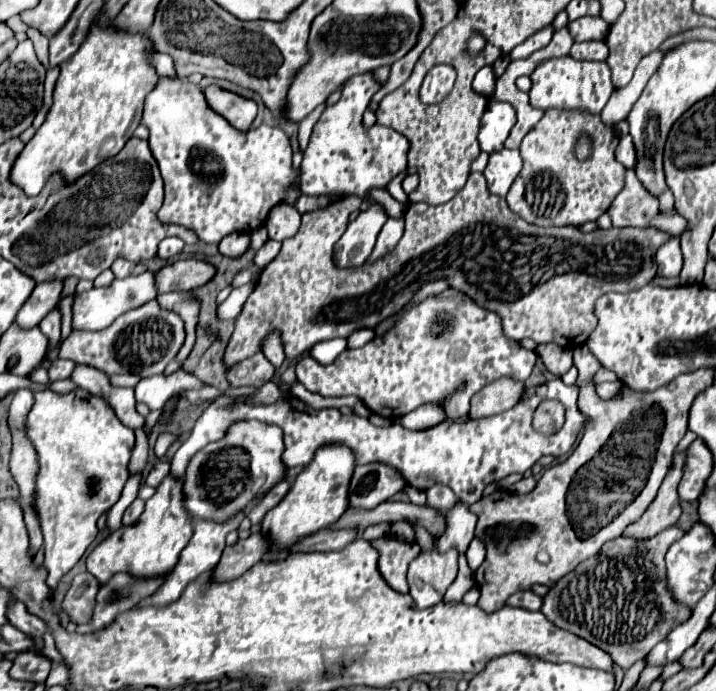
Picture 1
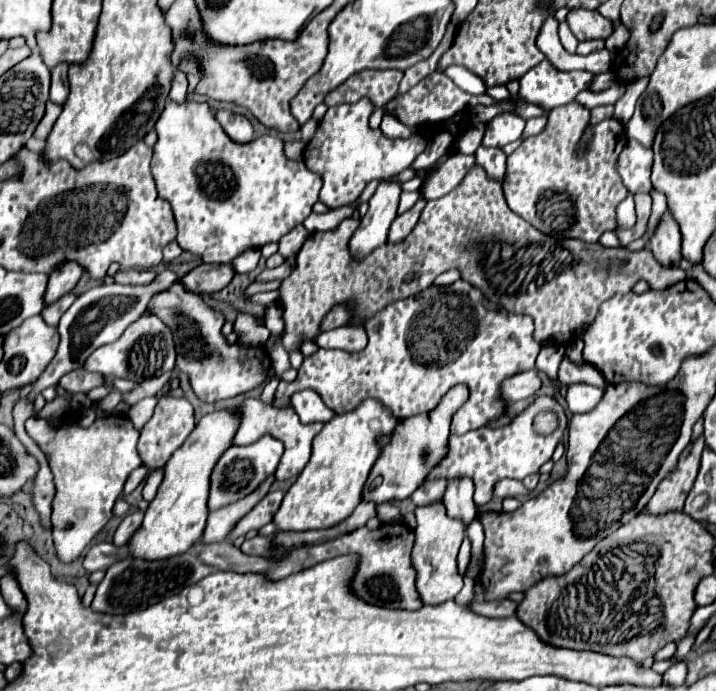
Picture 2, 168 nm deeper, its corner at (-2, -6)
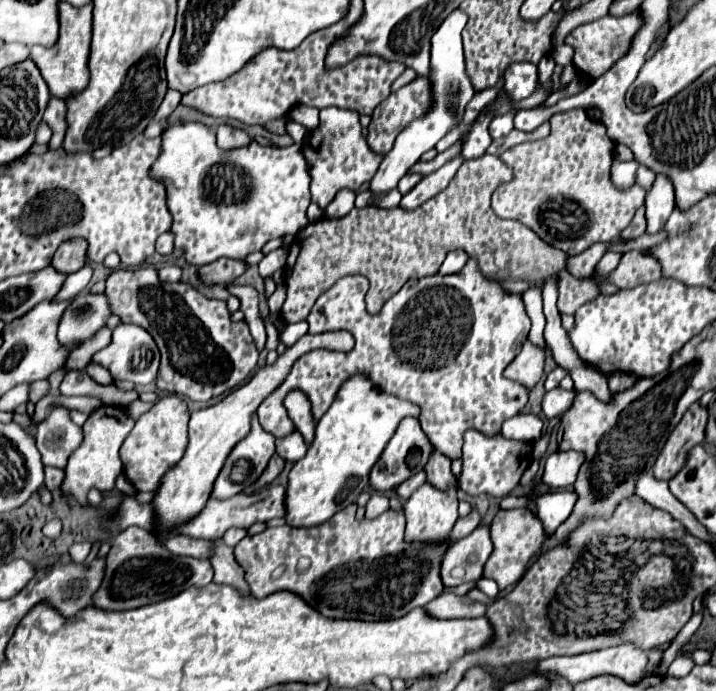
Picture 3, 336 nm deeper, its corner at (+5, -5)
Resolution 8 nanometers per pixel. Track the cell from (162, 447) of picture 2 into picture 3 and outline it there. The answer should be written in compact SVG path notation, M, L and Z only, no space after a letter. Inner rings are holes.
M175 394L155 402L151 410L135 422L135 428L121 446L121 460L127 478L139 492L153 492L159 486L161 476L183 458L183 452L187 448L187 422L187 402Z

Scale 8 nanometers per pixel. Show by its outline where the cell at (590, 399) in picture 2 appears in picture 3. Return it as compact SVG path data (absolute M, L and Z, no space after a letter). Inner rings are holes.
M563 388L547 392L543 398L543 414L547 414L549 420L553 420L555 416L563 416L571 408L571 402L575 402L575 394L577 394L575 390L563 390Z

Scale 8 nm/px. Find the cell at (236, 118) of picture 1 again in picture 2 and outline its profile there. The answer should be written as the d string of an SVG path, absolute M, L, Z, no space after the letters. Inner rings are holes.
M218 111L216 113L216 119L218 123L222 125L224 133L234 141L234 143L248 143L254 139L254 131L252 131L252 125L246 117L240 117L240 115L234 115L230 111Z

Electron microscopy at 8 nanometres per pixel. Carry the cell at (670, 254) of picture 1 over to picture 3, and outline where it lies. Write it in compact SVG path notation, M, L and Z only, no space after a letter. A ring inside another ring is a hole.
M657 176L653 188L647 192L645 208L647 208L647 234L661 232L675 208L673 186L665 176Z

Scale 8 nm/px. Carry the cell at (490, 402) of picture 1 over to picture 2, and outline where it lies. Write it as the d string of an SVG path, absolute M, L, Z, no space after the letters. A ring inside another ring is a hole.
M536 369L522 371L522 373L508 377L502 383L502 395L506 401L516 403L516 401L522 401L526 397L532 397L540 389L540 385L542 385L542 381L540 381Z

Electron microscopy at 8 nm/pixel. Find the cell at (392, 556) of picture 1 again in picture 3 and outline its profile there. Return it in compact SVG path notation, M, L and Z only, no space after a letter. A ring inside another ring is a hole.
M355 504L347 506L345 510L337 512L331 520L319 524L319 526L313 526L313 528L291 528L291 526L277 526L277 528L267 528L265 532L261 534L255 534L255 536L245 536L237 546L235 546L235 560L237 564L245 570L245 580L249 584L249 590L253 596L257 598L263 598L267 594L273 594L277 590L291 590L295 594L301 594L313 608L317 608L323 616L327 618L359 618L359 620L389 620L389 618L401 618L405 616L409 610L417 608L417 606L425 606L427 602L431 602L433 598L437 598L443 590L443 582L441 582L441 576L439 576L439 568L441 568L441 558L449 546L449 540L445 544L419 544L419 542L413 542L413 544L407 544L403 540L405 536L405 516L401 512L395 512L395 510L387 510L385 514L381 514L379 518L375 520L367 520L363 518L361 522L355 520ZM285 564L285 570L279 578L273 578L273 570L277 566Z

